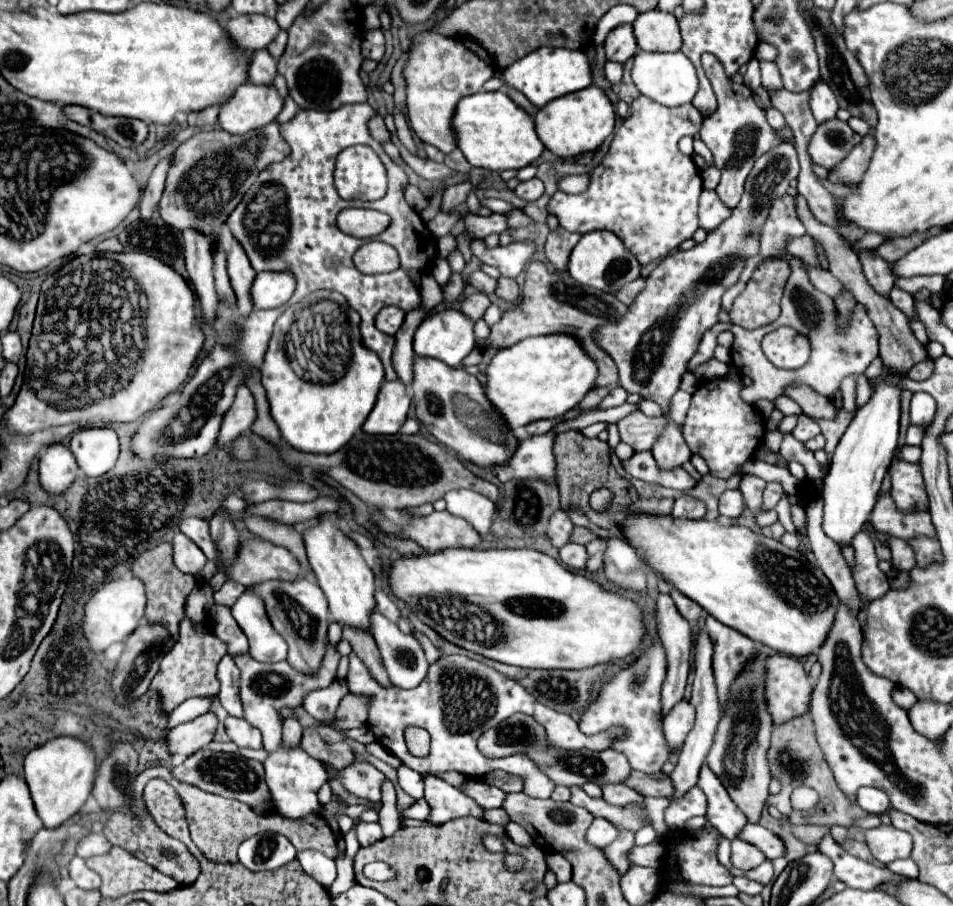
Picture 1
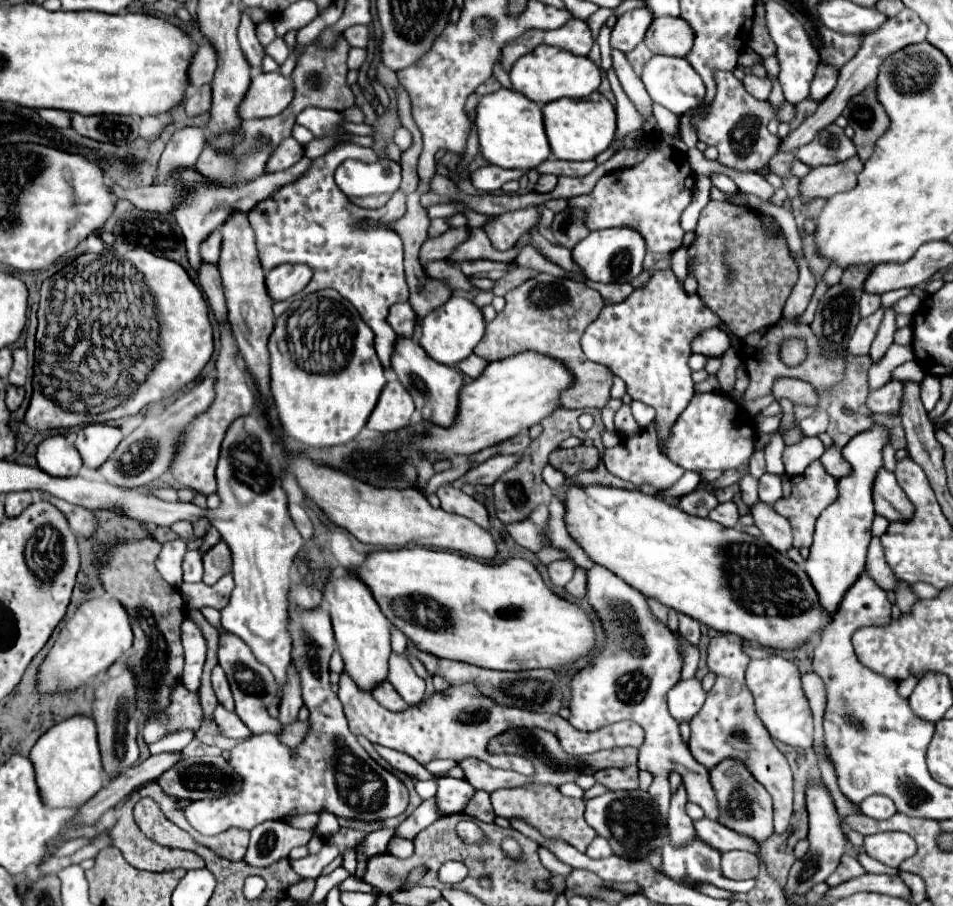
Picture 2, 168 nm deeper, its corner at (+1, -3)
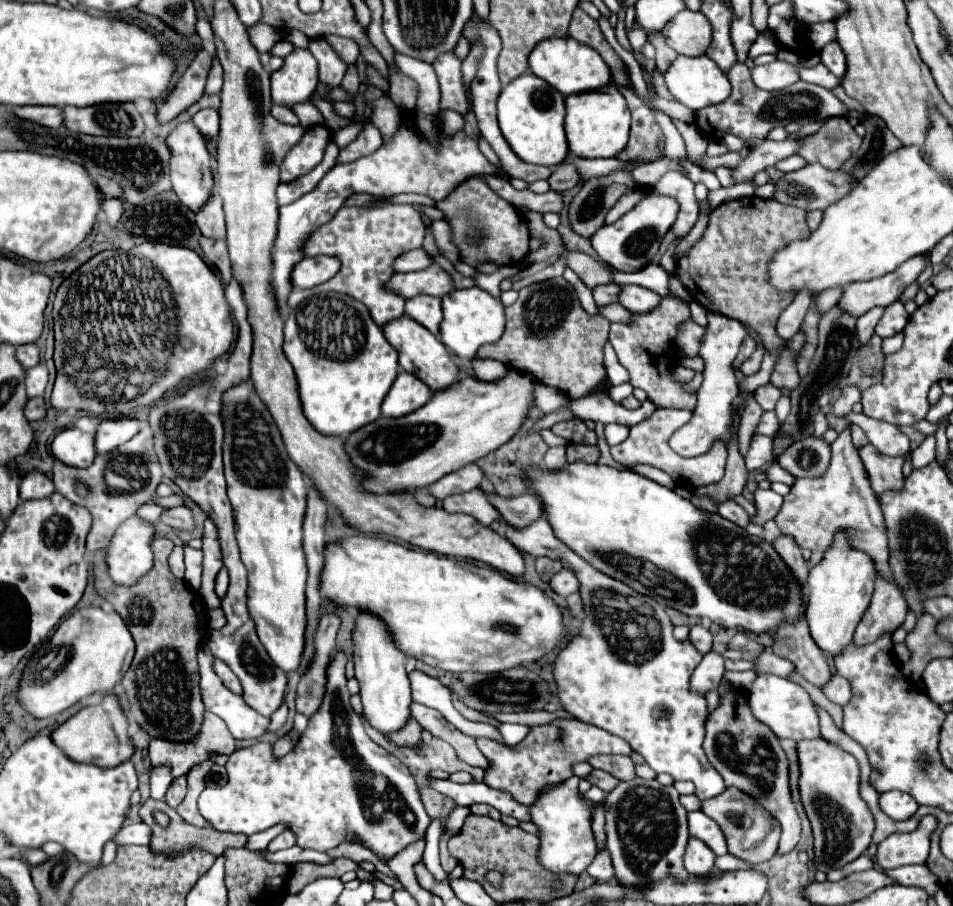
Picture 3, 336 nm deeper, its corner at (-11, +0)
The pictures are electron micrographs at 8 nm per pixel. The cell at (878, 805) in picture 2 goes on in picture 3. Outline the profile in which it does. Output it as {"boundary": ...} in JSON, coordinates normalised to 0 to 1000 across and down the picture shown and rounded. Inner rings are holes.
{"boundary":[[[935,872],[935,874],[927,874],[922,879],[922,890],[924,894],[937,903],[937,905],[952,905],[960,898],[960,894],[964,892],[964,887],[950,874],[943,872]]]}

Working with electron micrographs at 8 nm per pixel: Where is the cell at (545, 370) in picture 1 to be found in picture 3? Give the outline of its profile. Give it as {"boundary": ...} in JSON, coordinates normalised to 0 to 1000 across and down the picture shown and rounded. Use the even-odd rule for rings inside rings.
{"boundary":[[[534,408],[519,422],[488,415],[477,428],[459,433],[440,455],[431,455],[423,464],[406,464],[400,459],[393,468],[377,472],[362,488],[364,501],[387,523],[387,543],[433,543],[488,512],[501,510],[534,488],[561,448],[559,426],[561,417],[555,411]]]}

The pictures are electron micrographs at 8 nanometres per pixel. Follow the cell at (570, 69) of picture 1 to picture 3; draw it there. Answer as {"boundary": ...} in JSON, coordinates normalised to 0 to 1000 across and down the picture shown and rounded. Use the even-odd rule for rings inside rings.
{"boundary":[[[574,42],[568,44],[555,62],[555,79],[584,97],[591,106],[631,99],[641,88],[641,77],[635,66],[620,51],[614,51],[601,42]]]}

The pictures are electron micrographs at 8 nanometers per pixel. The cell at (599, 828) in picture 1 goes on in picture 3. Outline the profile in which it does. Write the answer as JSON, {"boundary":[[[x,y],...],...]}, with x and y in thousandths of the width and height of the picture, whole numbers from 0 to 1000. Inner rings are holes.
{"boundary":[[[637,938],[626,940],[626,945],[622,947],[622,951],[616,958],[618,967],[622,967],[624,971],[641,971],[643,969],[643,954],[641,954],[641,943]]]}

